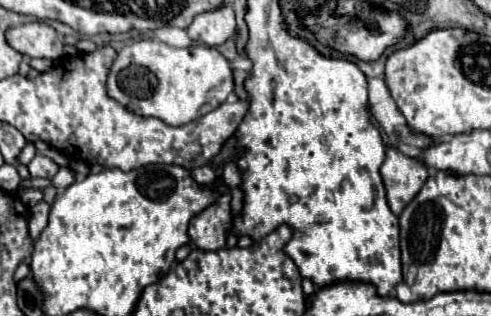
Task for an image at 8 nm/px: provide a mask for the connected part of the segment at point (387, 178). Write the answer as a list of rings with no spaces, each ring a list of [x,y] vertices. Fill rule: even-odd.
[[[387,148],[387,158],[379,172],[385,184],[389,208],[395,216],[401,214],[407,202],[415,198],[415,194],[421,190],[423,182],[427,180],[425,164],[419,158],[405,156],[395,148]]]

